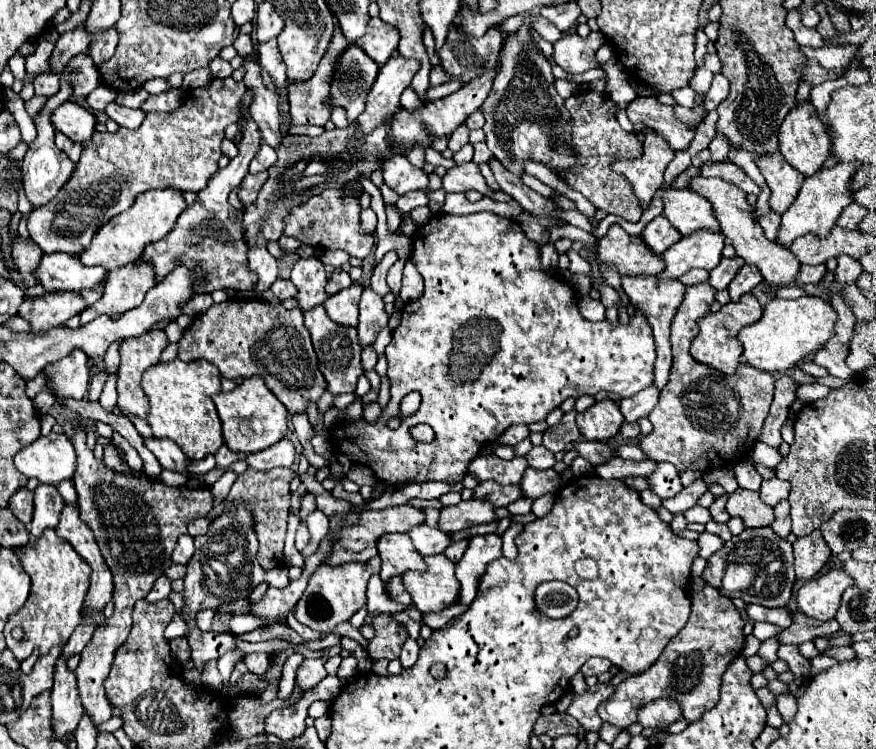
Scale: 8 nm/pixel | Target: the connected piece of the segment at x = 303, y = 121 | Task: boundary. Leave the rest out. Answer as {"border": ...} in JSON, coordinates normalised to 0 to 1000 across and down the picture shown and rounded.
{"border":[[[382,33],[382,49],[378,55],[378,65],[373,65],[373,76],[369,76],[369,84],[364,84],[362,97],[353,108],[341,108],[341,113],[330,113],[330,140],[332,140],[332,167],[364,167],[369,170],[378,148],[371,140],[371,132],[376,130],[376,113],[378,113],[378,97],[382,89],[382,81],[387,79],[387,71],[401,60],[392,47],[387,44],[387,33]]]}

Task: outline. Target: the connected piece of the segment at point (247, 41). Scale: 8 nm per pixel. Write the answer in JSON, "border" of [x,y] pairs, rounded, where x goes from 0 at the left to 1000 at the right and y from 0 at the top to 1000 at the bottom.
{"border":[[[273,47],[273,49],[268,52],[268,60],[266,60],[266,63],[271,65],[271,71],[273,71],[275,76],[289,71],[289,57],[287,57],[287,49],[284,49],[284,47]]]}

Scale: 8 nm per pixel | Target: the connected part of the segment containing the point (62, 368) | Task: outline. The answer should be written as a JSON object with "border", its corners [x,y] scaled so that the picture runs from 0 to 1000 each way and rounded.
{"border":[[[86,466],[81,474],[54,487],[49,493],[54,503],[54,517],[65,533],[95,533],[102,519],[99,474],[92,466]]]}

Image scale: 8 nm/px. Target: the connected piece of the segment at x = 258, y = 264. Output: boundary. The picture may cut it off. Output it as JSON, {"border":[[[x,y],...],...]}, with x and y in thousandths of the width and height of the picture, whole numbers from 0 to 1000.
{"border":[[[289,330],[284,338],[284,348],[287,348],[287,359],[296,364],[296,381],[291,383],[291,394],[298,394],[316,372],[316,346],[307,340],[303,330]]]}

